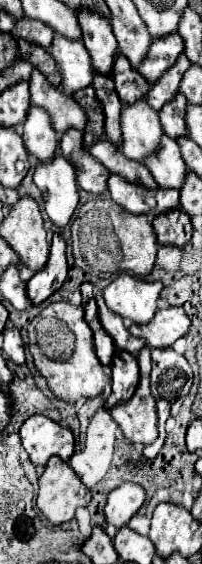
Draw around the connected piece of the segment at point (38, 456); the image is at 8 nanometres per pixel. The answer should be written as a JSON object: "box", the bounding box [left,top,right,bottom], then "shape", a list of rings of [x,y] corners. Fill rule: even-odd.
{"box":[20,415,74,467],"shape":[[[32,415],[26,419],[20,427],[20,437],[32,465],[36,467],[44,467],[52,455],[68,461],[74,453],[72,431],[44,415]]]}

